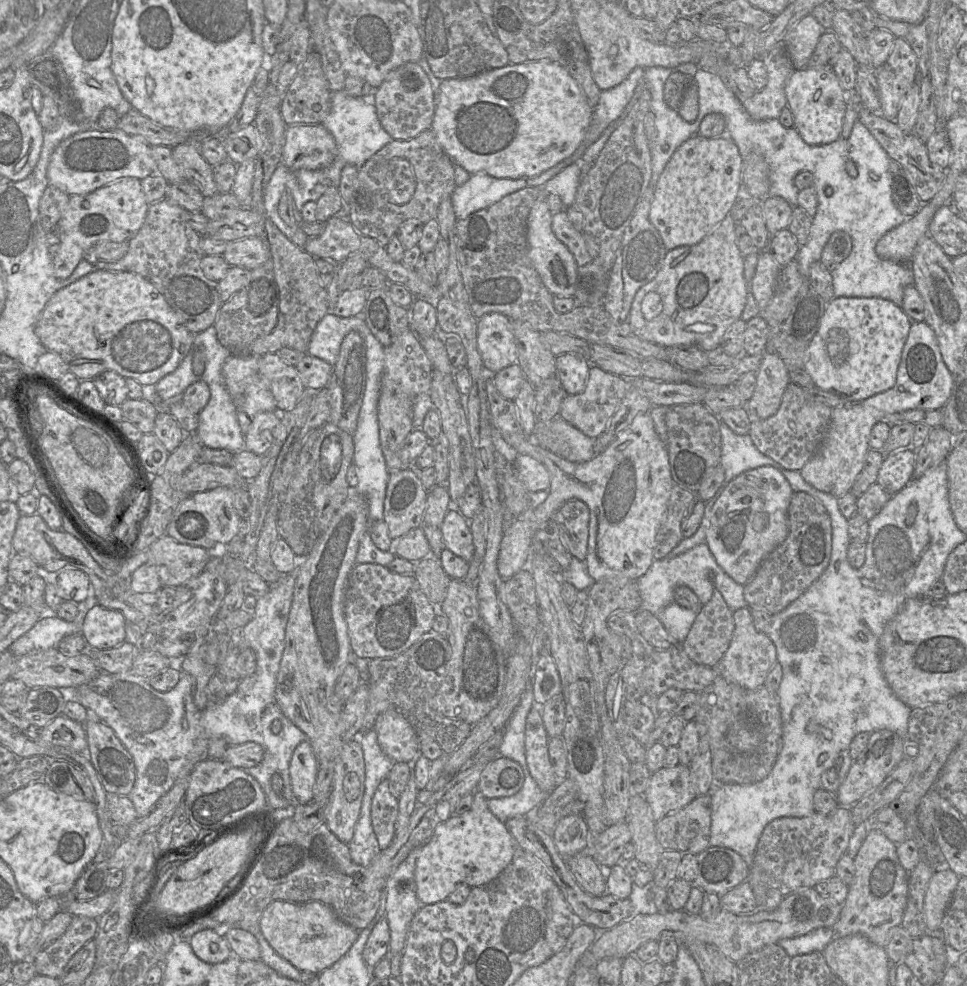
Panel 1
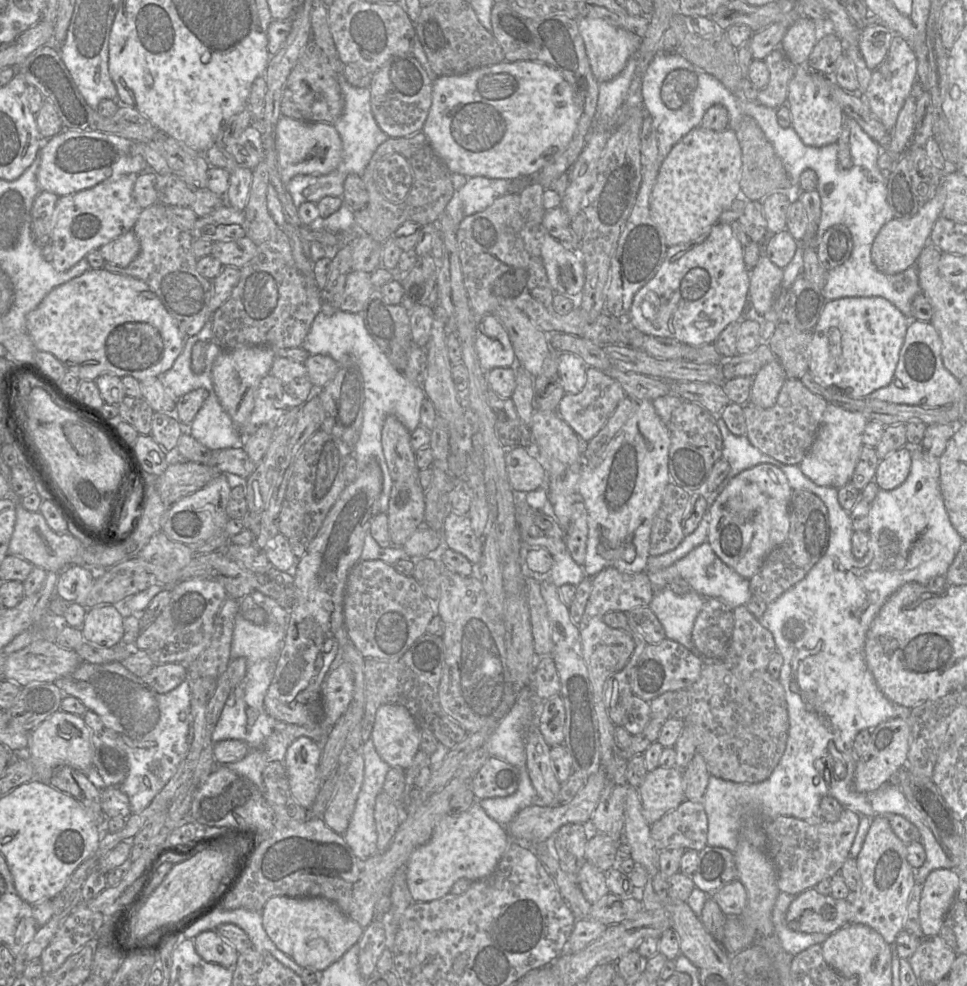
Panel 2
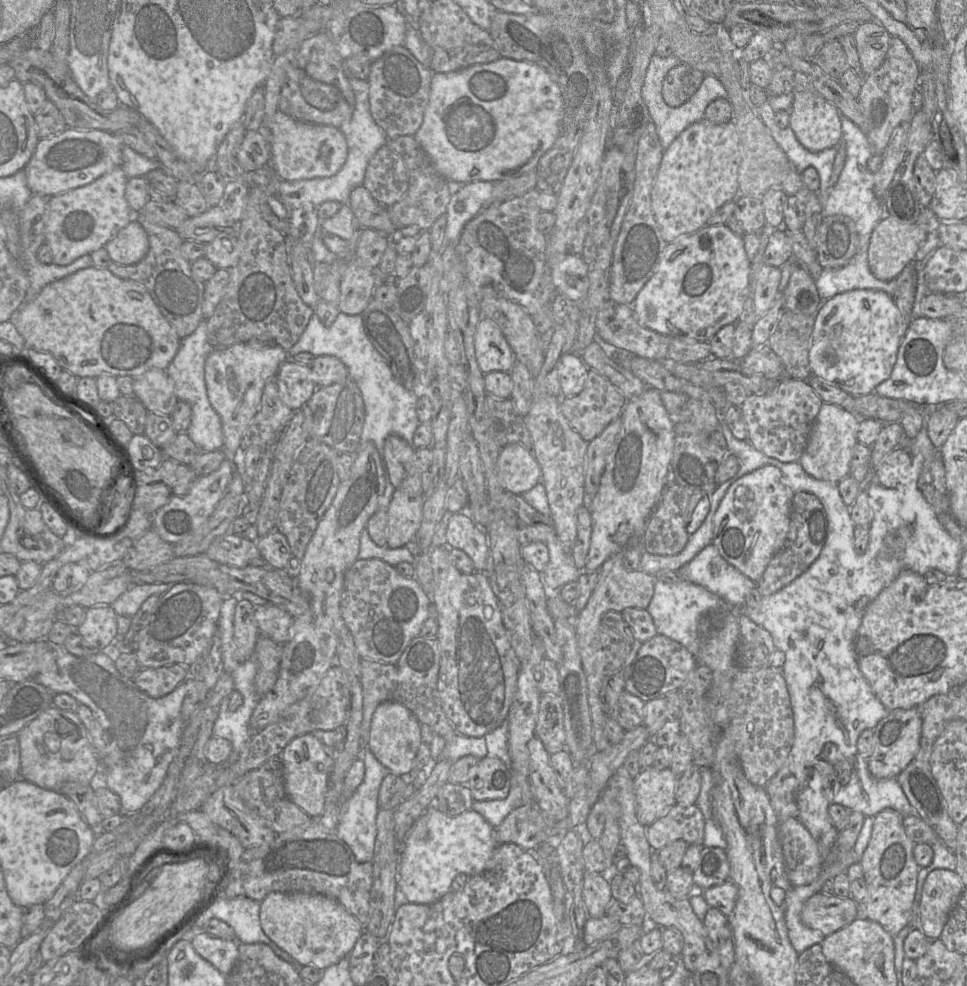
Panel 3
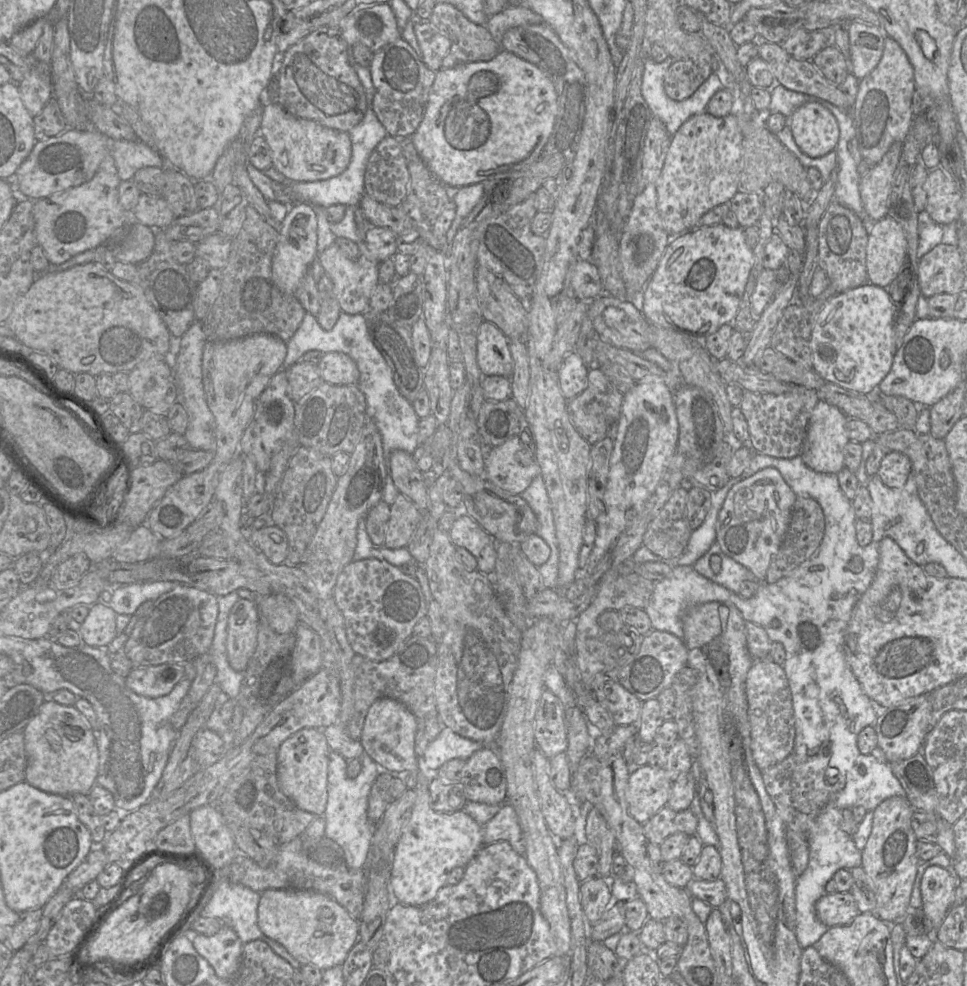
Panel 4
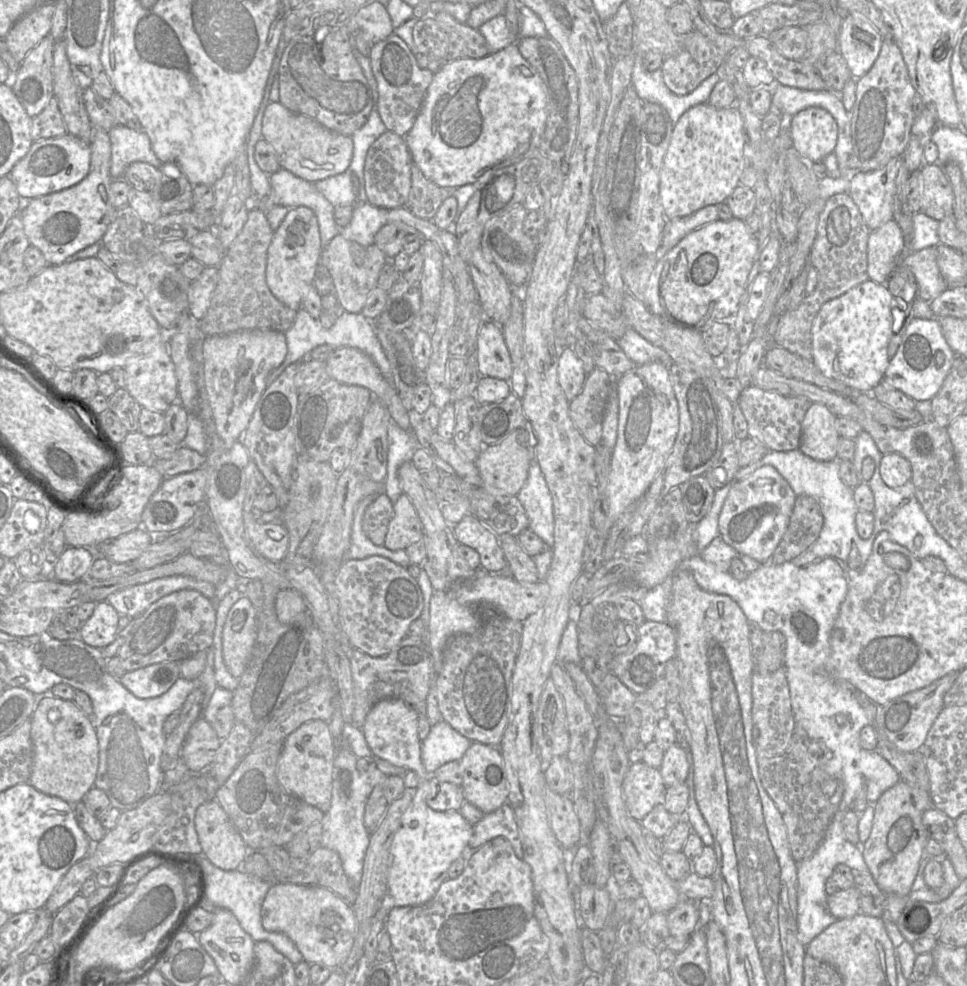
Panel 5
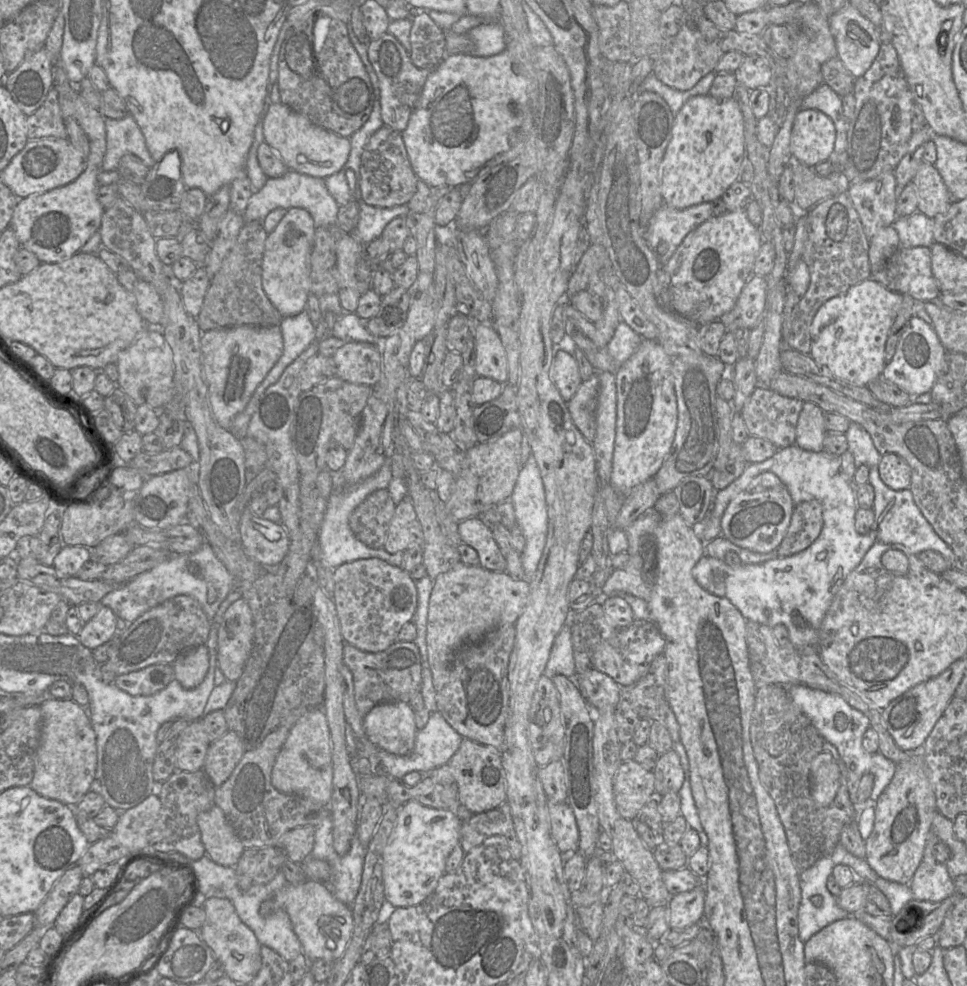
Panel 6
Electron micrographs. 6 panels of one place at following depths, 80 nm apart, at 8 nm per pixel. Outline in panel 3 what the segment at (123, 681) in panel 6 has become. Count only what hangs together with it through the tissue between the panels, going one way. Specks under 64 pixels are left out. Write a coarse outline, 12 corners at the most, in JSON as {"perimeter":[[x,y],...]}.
{"perimeter":[[181,664],[144,668],[133,677],[141,691],[160,698],[188,678]]}

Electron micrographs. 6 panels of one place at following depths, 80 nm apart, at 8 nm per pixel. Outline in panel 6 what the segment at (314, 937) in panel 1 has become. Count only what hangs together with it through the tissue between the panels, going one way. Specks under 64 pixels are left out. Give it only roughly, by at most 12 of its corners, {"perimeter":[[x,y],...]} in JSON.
{"perimeter":[[288,883],[260,905],[289,915],[309,961],[336,962],[352,908],[328,884]]}

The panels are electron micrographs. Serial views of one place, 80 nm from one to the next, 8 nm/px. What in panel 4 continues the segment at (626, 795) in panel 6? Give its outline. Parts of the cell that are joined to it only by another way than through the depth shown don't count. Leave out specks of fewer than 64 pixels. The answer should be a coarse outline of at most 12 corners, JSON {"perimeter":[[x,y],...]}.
{"perimeter":[[664,768],[631,769],[629,814],[645,824],[667,805],[672,781]]}

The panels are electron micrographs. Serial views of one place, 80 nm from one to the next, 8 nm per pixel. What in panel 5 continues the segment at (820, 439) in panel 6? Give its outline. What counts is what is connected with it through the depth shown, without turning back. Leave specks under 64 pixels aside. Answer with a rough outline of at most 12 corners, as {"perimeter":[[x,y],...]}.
{"perimeter":[[812,403],[799,448],[820,462],[837,459],[840,436],[826,406]]}

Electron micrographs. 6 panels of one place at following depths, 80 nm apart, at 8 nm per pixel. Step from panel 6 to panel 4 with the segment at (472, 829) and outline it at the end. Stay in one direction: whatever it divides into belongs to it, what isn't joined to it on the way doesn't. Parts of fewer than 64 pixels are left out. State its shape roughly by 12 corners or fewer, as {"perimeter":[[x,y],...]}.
{"perimeter":[[510,803],[482,826],[483,845],[507,841],[520,855],[526,845]]}

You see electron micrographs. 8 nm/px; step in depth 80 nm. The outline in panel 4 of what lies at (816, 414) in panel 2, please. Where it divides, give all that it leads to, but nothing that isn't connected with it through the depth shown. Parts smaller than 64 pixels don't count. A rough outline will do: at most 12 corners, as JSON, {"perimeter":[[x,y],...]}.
{"perimeter":[[745,391],[739,406],[755,453],[801,455],[819,392]]}

